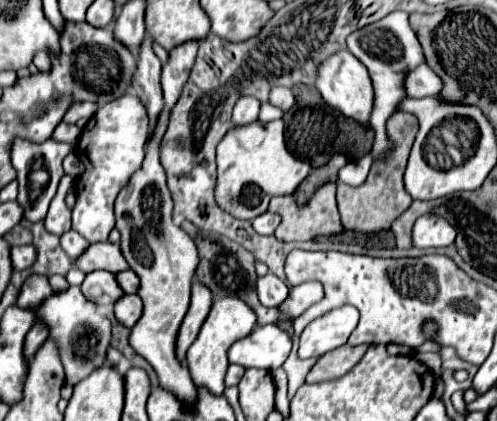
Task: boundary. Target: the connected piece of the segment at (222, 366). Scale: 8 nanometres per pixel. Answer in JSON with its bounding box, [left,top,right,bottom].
[187,297,255,393]

